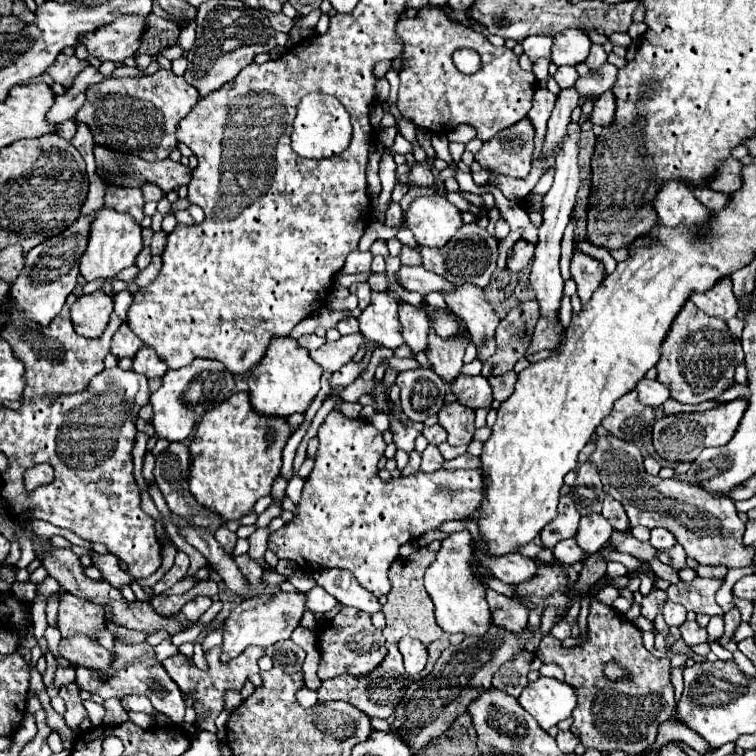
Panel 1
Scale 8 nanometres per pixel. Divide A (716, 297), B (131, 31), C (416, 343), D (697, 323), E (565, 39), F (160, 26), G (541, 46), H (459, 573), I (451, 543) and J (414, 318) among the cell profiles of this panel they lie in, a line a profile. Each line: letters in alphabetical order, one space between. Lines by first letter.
A
B
C J
D
E
F
G
H I

